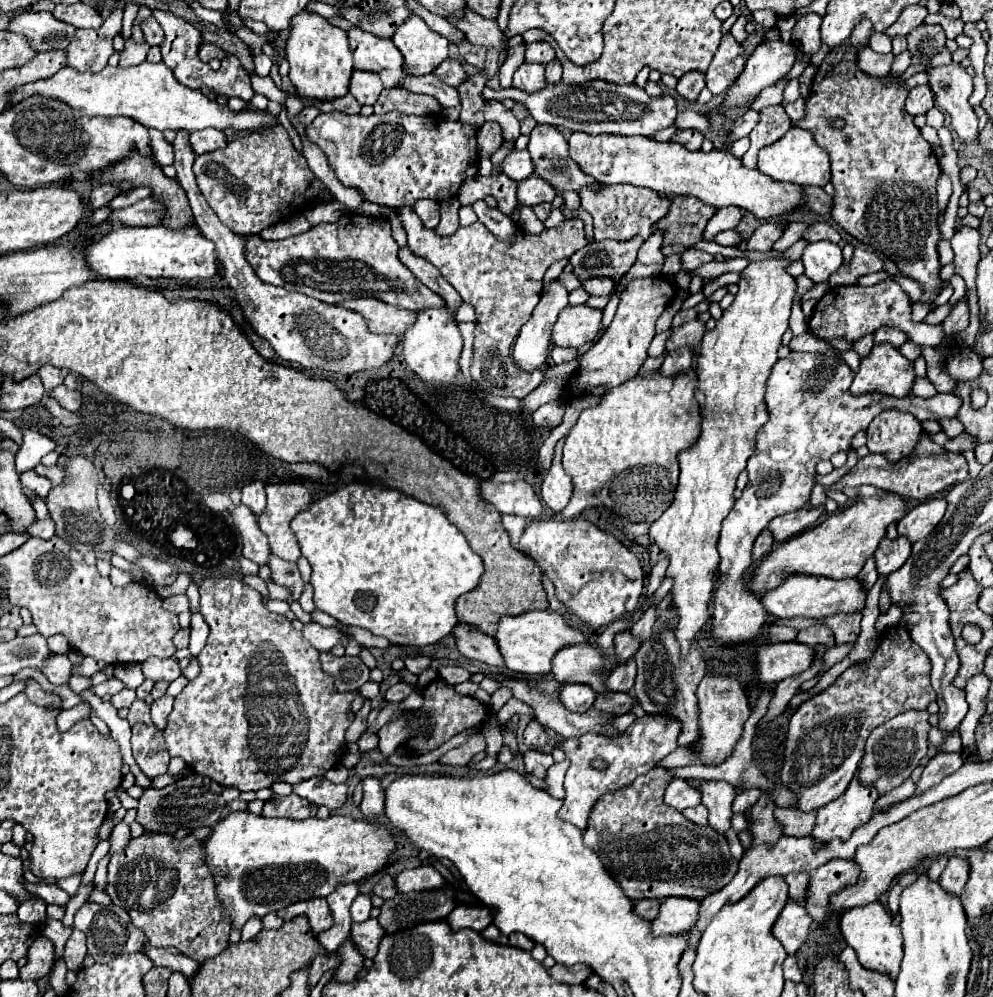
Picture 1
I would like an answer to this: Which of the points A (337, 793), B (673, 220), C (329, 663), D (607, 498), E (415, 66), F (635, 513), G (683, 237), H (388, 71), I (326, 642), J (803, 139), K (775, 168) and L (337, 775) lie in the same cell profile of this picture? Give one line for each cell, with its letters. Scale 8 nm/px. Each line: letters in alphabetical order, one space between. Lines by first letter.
A
B G
C
D F
E
H
I
J K
L

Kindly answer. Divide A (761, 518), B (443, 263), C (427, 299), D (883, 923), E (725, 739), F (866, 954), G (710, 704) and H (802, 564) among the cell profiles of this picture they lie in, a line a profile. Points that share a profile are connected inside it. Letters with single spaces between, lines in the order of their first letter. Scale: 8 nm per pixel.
A
B
C
D F
E G
H

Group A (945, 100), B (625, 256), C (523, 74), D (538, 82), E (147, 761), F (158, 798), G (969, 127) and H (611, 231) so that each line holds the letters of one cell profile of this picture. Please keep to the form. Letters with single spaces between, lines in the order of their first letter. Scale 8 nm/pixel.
A G
B
C D
E
F
H

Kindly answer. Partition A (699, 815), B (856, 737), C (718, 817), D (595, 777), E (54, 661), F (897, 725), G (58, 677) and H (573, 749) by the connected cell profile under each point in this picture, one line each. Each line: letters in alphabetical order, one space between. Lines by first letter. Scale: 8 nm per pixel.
A
B
C
D H
E G
F

